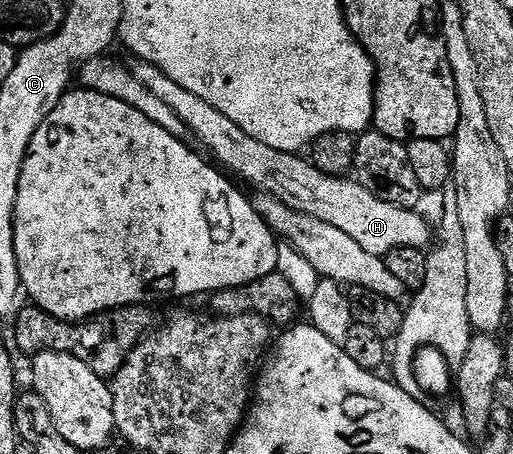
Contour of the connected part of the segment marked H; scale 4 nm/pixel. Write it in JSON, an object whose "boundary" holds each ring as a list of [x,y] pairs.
{"boundary":[[[134,61],[131,69],[135,80],[139,80],[139,84],[147,88],[147,92],[159,96],[159,100],[163,100],[163,104],[167,104],[167,108],[171,108],[171,112],[175,112],[179,120],[183,120],[186,131],[190,135],[194,134],[213,153],[212,161],[222,171],[228,172],[234,179],[242,178],[247,185],[254,186],[254,191],[267,193],[295,212],[303,212],[307,216],[313,216],[315,220],[321,220],[323,224],[331,224],[332,227],[347,232],[347,236],[351,236],[355,244],[372,254],[384,256],[390,254],[396,246],[410,246],[421,250],[430,245],[431,226],[429,228],[417,215],[419,213],[416,209],[397,207],[377,199],[352,177],[325,174],[300,153],[288,154],[282,150],[267,148],[267,144],[259,144],[259,140],[247,136],[247,132],[243,132],[243,128],[239,128],[235,120],[227,120],[223,112],[211,108],[207,100],[199,100],[195,92],[179,88],[179,84],[171,80],[171,76],[149,62]]]}

